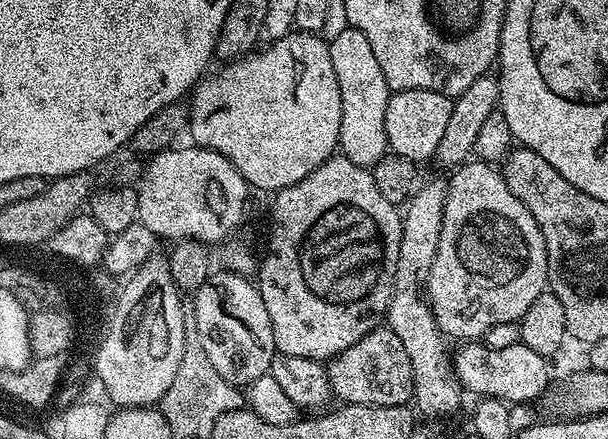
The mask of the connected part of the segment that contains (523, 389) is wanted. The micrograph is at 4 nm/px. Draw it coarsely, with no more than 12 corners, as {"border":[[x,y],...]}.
{"border":[[465,343],[452,358],[462,390],[516,407],[549,385],[531,347]]}

